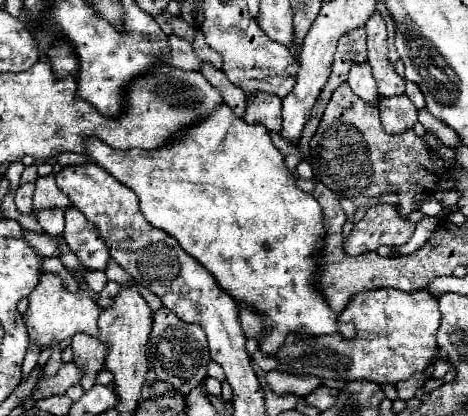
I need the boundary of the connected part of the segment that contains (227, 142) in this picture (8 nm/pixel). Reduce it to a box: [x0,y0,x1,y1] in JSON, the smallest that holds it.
[82,102,356,356]

